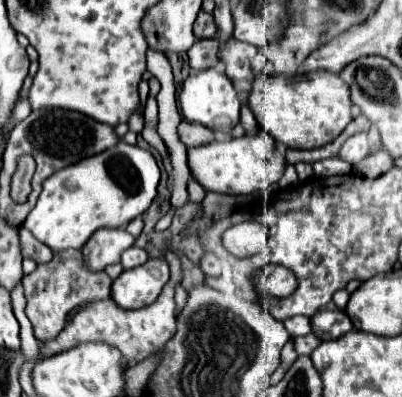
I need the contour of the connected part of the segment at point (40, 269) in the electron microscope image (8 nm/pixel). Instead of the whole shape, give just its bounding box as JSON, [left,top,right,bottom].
[23,250,113,342]

